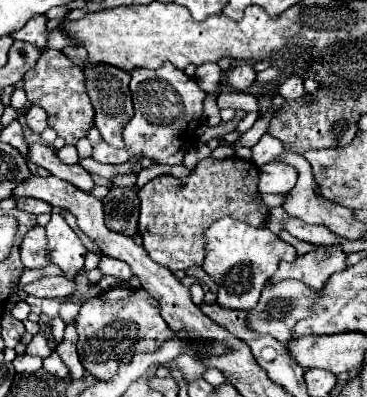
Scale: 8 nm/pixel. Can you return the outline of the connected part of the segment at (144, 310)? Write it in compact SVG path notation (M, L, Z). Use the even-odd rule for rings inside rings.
M115 287L109 289L87 303L83 303L77 315L77 351L81 343L79 359L83 367L97 379L105 381L113 377L113 371L125 361L131 359L137 351L155 351L173 335L167 327L163 317L159 315L157 299L153 299L145 289L129 289L129 287Z

